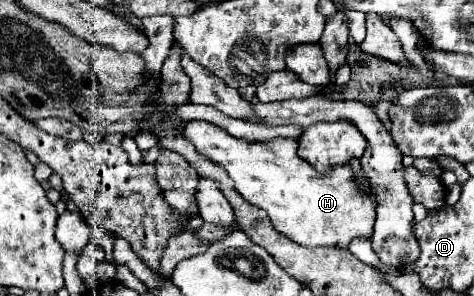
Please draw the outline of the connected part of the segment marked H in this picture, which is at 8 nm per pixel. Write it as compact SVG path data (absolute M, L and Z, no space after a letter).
M189 121L185 137L195 149L221 165L235 181L235 189L251 205L267 211L275 229L303 247L349 247L357 237L369 239L375 223L375 197L363 189L347 165L339 165L329 173L319 173L297 155L295 139L271 139L249 143L231 137L223 129L207 121Z

